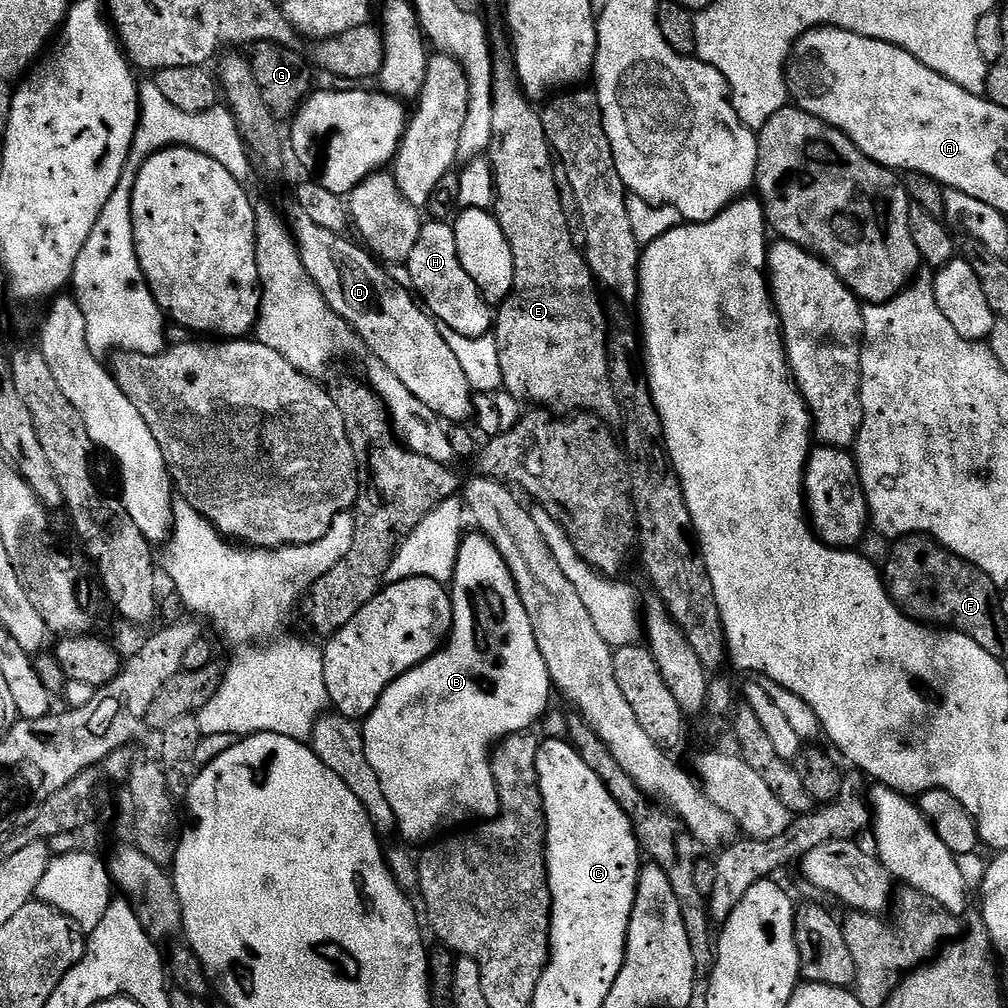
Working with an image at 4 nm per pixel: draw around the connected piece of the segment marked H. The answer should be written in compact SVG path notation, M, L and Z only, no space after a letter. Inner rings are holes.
M433 219L421 223L418 242L414 242L414 250L410 250L406 267L415 295L443 327L462 334L462 338L482 338L493 331L493 305L485 302L478 286L474 286L474 278L466 274L458 258L456 230L451 223Z

